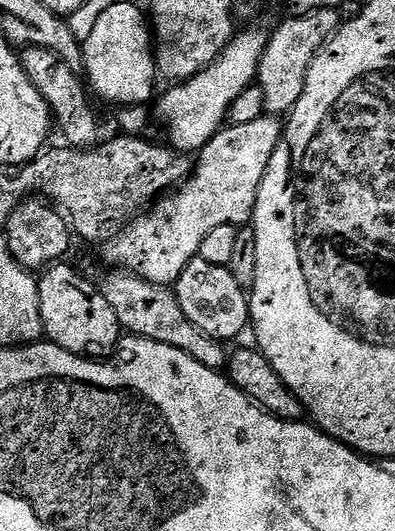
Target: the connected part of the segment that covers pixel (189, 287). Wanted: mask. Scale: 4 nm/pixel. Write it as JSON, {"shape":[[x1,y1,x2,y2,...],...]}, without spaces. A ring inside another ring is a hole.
{"shape":[[200,257,186,264,180,279,174,283,174,293,186,320,194,324,206,335,217,342,231,343,231,338,236,338,250,326,250,298,245,287,234,280,227,266,210,264]]}

